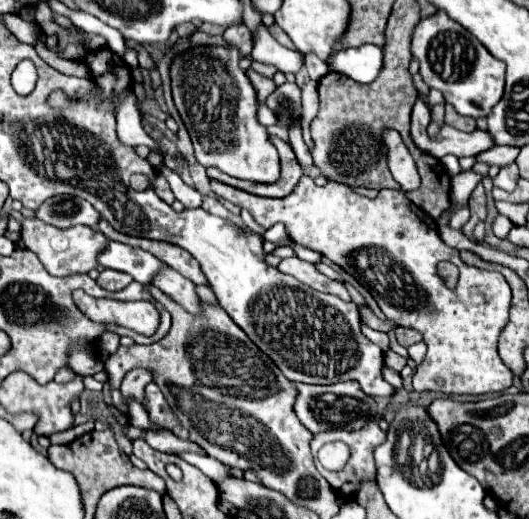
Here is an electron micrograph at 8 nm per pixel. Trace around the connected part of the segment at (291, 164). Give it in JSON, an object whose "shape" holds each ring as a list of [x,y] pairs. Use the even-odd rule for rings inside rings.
{"shape":[[[269,136],[271,142],[275,144],[277,152],[279,152],[279,158],[281,158],[281,176],[277,182],[273,184],[257,184],[257,182],[249,182],[249,180],[241,180],[241,178],[233,178],[225,172],[221,172],[219,168],[207,168],[207,176],[209,178],[215,178],[215,180],[221,180],[229,186],[235,186],[235,188],[241,188],[245,192],[251,192],[251,194],[257,194],[257,196],[267,196],[267,198],[283,198],[283,196],[289,196],[293,192],[293,188],[297,186],[297,182],[301,180],[303,172],[301,172],[301,166],[297,164],[295,160],[295,154],[291,150],[291,146],[281,140],[279,136]]]}

